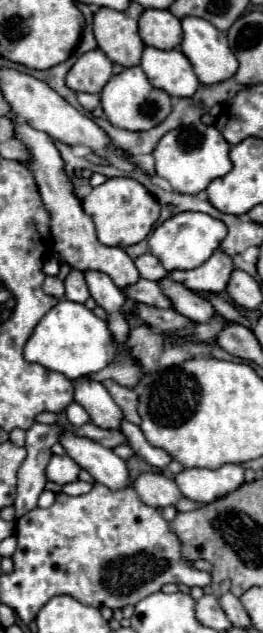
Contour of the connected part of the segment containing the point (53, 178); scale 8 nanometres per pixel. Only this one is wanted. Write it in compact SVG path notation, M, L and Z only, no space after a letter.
M18 122L16 130L18 130L18 136L24 140L24 144L32 152L32 162L26 162L26 166L34 174L38 190L42 194L44 208L50 214L50 232L52 232L52 240L54 240L54 252L60 256L60 260L66 262L68 266L72 266L74 270L82 270L82 272L98 270L98 272L104 272L104 274L108 274L112 278L112 282L120 290L124 286L134 284L140 278L140 274L138 274L132 258L122 248L104 246L104 244L98 242L94 222L82 210L80 200L74 196L74 186L72 186L72 182L68 180L68 176L64 172L64 162L60 158L60 152L56 150L56 146L48 138L48 134L40 132L40 130L34 130L26 122Z

